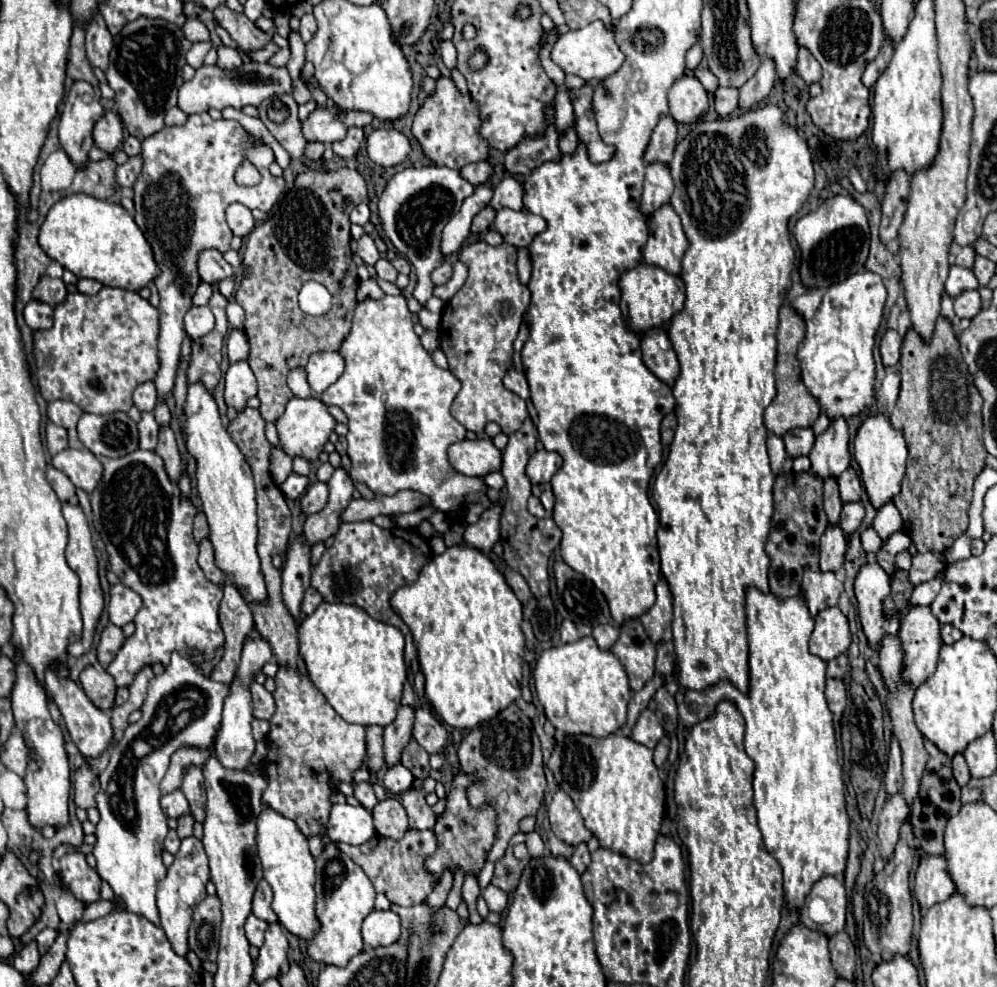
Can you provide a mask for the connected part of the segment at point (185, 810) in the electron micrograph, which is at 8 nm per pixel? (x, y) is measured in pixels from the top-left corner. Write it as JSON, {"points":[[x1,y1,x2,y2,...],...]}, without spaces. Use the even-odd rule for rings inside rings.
{"points":[[174,790,174,792,166,794,166,796,162,796,160,804,162,804,162,810,166,812,168,818,180,818,180,816,190,814,188,800,180,790]]}

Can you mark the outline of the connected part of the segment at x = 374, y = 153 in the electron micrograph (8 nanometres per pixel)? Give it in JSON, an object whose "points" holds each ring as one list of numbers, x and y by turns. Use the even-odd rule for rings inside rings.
{"points":[[380,128,372,130,366,138,366,150,372,162,388,168,400,164,410,152,410,140,394,130,394,128]]}

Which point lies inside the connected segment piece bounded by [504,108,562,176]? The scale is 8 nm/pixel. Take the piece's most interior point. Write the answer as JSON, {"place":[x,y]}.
{"place":[521,161]}

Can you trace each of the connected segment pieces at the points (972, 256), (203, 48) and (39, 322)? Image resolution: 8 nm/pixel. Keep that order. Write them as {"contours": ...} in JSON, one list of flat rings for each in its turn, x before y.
{"contours":[[[972,246,962,248,960,254,956,256,956,266,962,266,962,268,972,270,972,268,974,268,974,262,976,262,976,252,974,252]],[[210,41,194,43,186,54,187,64,194,69,200,68,203,65,205,55,210,49,212,49]],[[30,300,24,308,24,320,32,330,52,328,52,306,38,300]]]}

